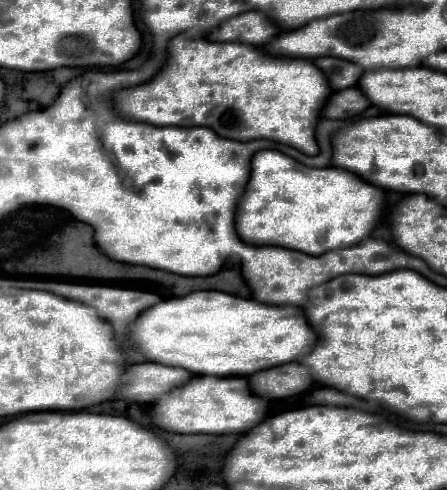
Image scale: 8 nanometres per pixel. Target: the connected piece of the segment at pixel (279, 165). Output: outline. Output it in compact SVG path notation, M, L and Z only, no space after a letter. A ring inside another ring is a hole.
M261 150L251 158L247 188L235 210L235 230L253 246L281 246L311 256L359 244L383 212L383 192L339 168L307 168L277 152Z

